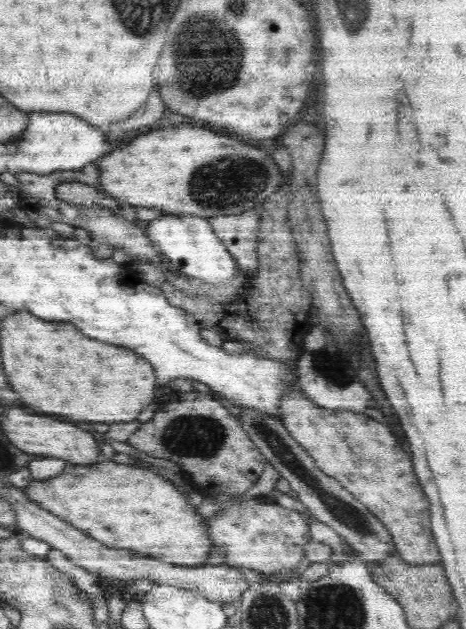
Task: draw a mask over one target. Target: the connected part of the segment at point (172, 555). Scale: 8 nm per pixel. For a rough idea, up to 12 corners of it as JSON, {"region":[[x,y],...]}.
{"region":[[67,463],[24,487],[107,547],[181,566],[211,553],[169,481]]}

